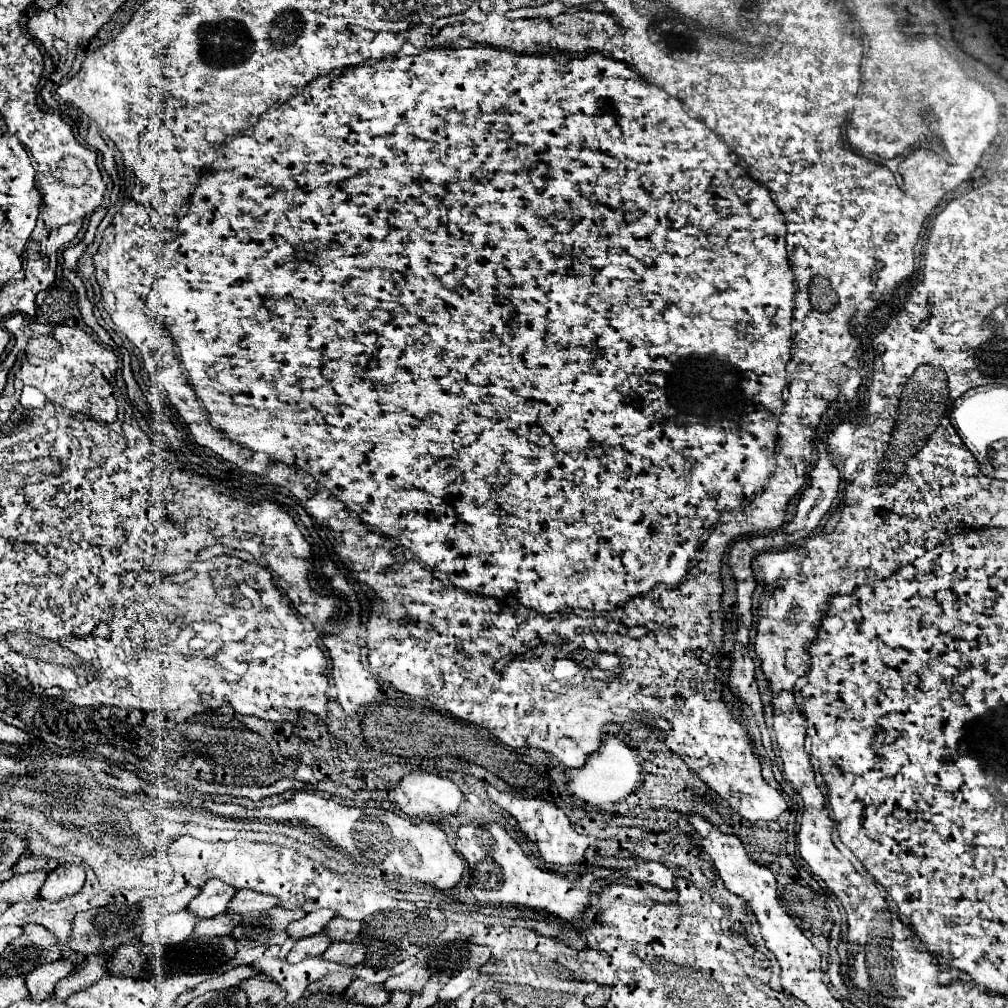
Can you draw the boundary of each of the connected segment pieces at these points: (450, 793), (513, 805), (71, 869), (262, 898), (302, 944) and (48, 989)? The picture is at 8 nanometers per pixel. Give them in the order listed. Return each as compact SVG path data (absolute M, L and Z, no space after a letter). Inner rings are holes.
M408 775L398 787L390 789L392 801L412 819L416 817L454 817L464 801L462 791L446 777Z
M488 785L488 795L490 795L490 799L494 803L498 803L504 811L508 811L518 821L518 825L524 831L524 835L528 837L528 841L538 845L538 851L540 851L544 861L554 863L554 865L574 865L574 863L584 859L586 849L590 847L588 837L578 835L572 829L566 813L560 807L556 807L552 801L544 801L544 799L536 799L536 797L520 799L520 797L502 793L502 791L498 791L492 785Z
M74 863L58 865L54 871L48 873L44 885L40 887L38 897L56 903L64 897L76 895L84 887L84 879L86 879L86 875L84 875L82 867L78 867Z
M238 891L234 895L234 901L230 901L228 911L232 913L250 913L250 911L268 911L276 905L276 899L272 895L262 895L256 891Z
M318 933L318 935L310 935L310 937L306 937L306 939L300 939L300 941L296 941L296 945L292 947L292 951L288 953L286 961L288 961L288 963L300 963L300 961L306 959L306 957L322 955L330 943L332 943L332 941L330 941L324 933Z
M62 959L36 967L30 975L26 975L26 989L30 993L30 999L36 999L38 1003L42 999L48 999L52 995L56 981L66 977L70 971L72 971L72 963Z

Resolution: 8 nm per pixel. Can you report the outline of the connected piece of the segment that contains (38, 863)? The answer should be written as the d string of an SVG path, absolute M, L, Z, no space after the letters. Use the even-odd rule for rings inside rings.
M22 855L22 859L12 867L12 875L22 875L22 873L30 873L30 871L42 871L46 867L48 859L44 857L32 857L32 855Z

